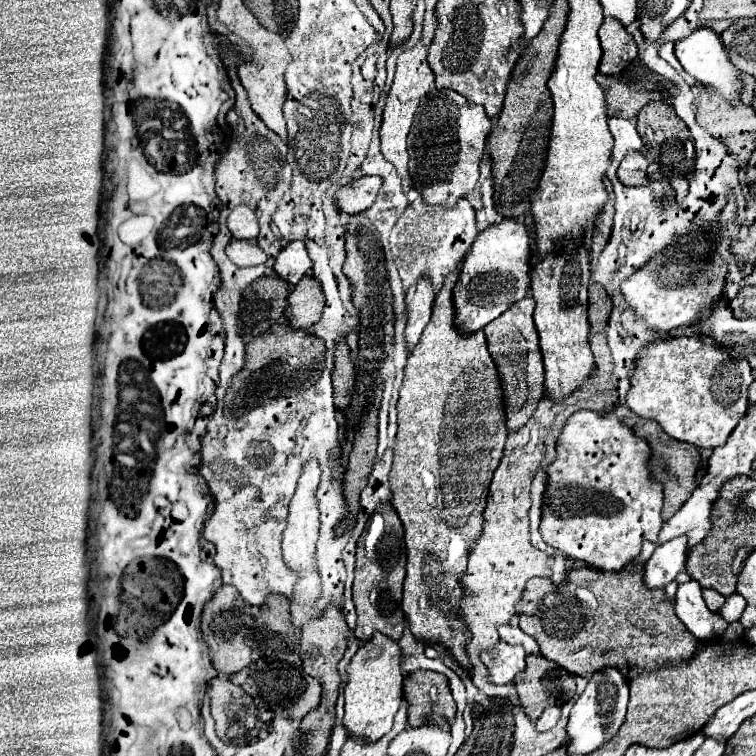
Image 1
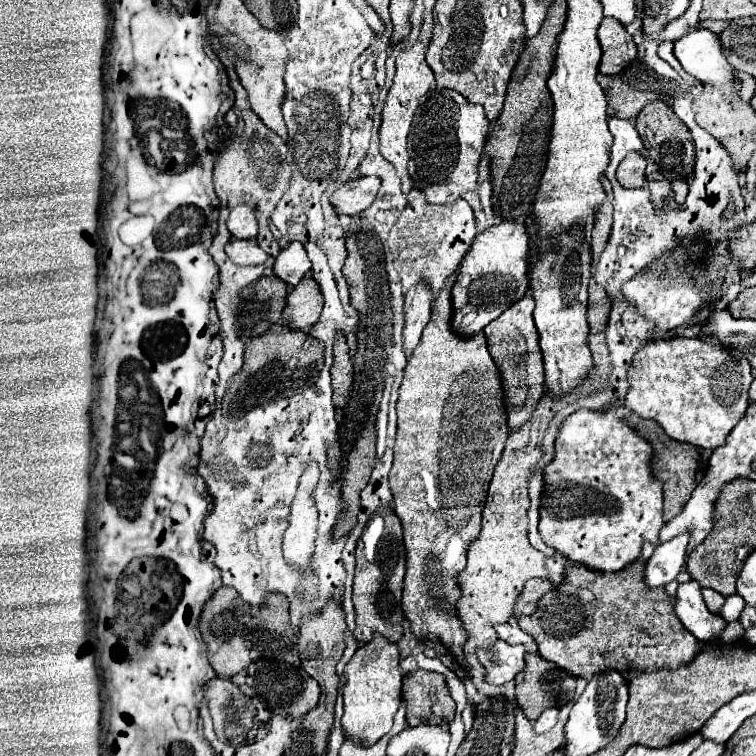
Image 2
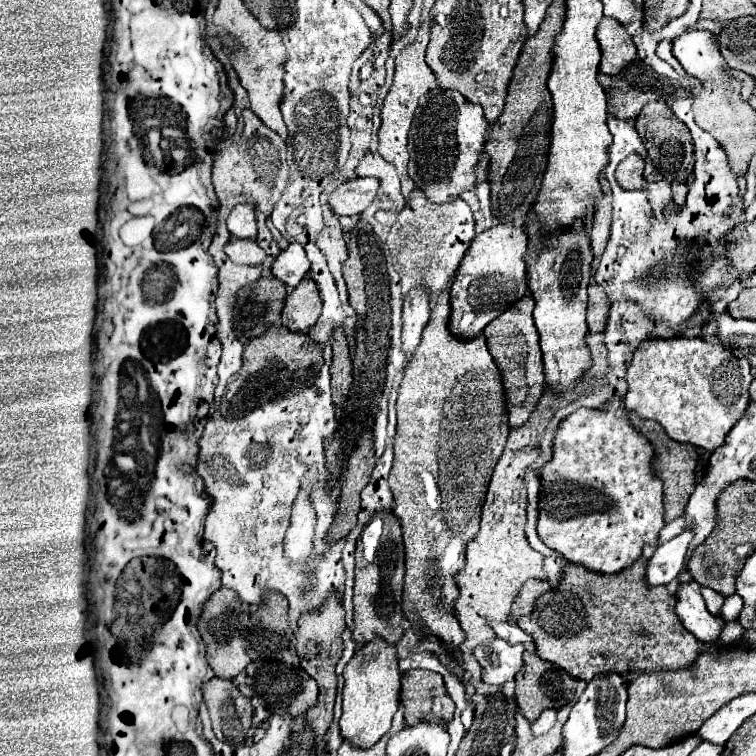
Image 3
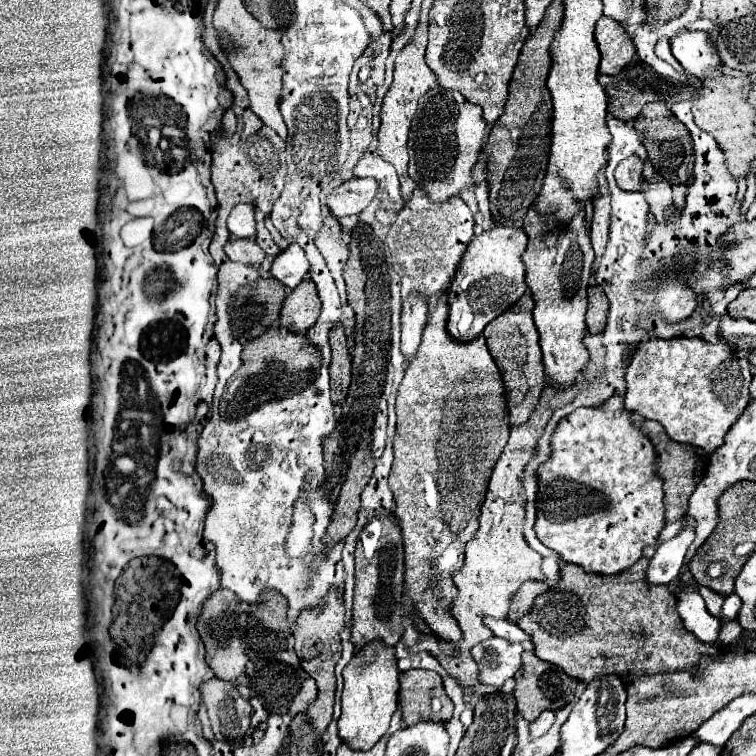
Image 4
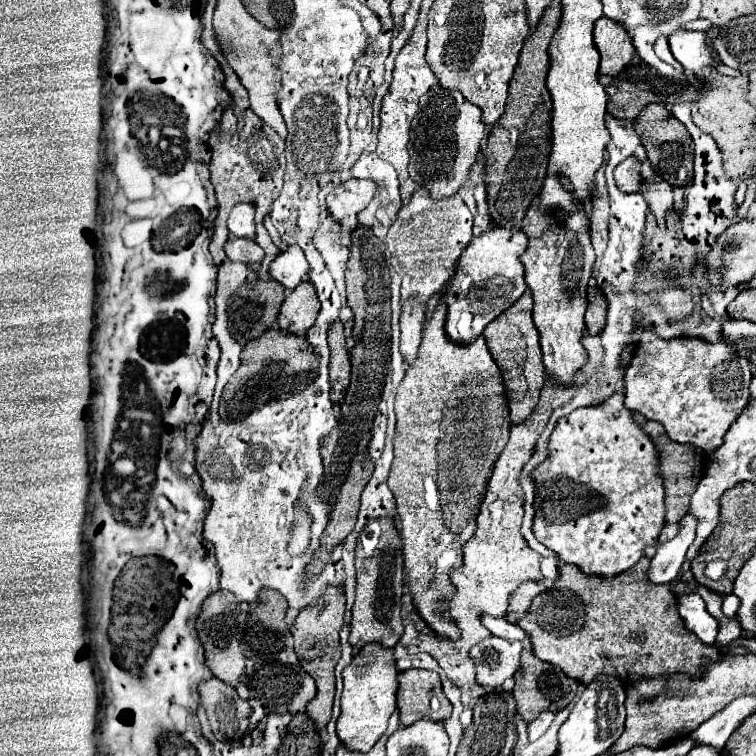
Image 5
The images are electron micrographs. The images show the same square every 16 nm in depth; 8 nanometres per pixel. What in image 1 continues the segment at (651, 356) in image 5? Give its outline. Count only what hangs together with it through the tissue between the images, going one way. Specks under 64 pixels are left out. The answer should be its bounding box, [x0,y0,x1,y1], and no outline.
[626,336,754,448]

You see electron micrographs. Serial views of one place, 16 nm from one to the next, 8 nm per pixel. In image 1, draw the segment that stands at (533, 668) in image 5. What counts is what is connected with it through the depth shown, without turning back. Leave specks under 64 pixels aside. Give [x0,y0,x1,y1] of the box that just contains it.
[514,656,576,720]

